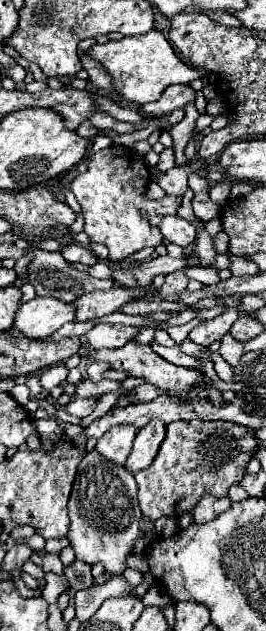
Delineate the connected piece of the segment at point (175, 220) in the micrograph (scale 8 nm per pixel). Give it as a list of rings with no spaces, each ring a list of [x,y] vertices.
[[[164,216],[160,222],[160,232],[168,242],[178,246],[188,246],[196,240],[196,228],[180,216]]]

